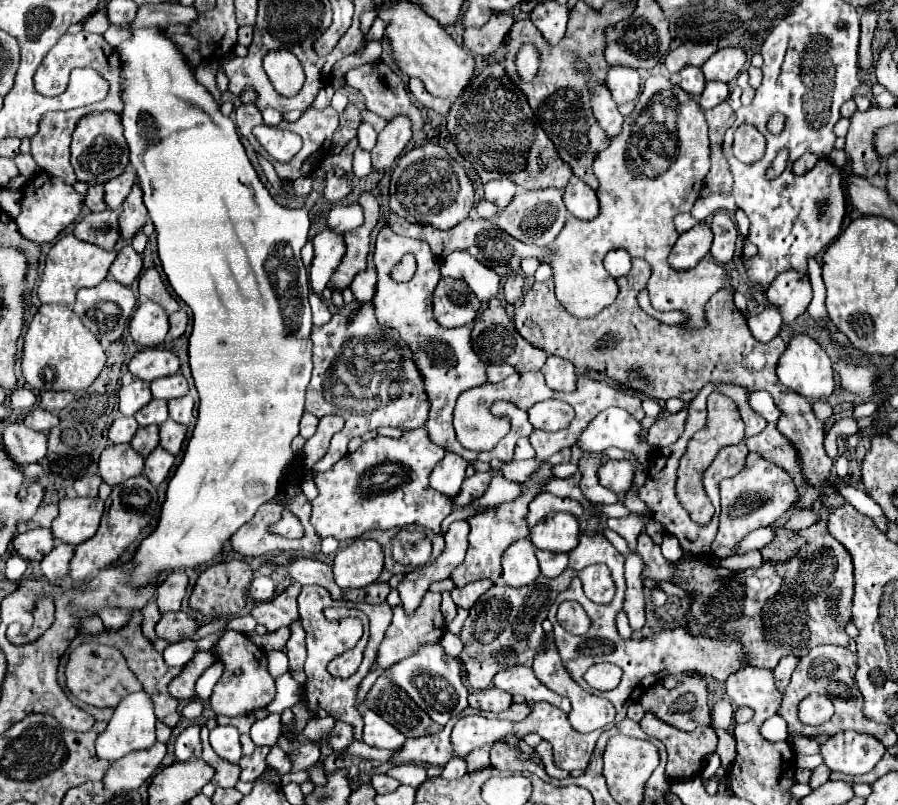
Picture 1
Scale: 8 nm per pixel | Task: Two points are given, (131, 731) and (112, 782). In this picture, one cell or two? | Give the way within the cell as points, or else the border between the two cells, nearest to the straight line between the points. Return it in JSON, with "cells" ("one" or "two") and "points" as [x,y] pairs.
{"cells":"two","points":[[109,763],[118,761],[120,758],[123,758],[128,754],[140,750],[149,750],[152,746],[155,746],[155,743],[157,741]]}

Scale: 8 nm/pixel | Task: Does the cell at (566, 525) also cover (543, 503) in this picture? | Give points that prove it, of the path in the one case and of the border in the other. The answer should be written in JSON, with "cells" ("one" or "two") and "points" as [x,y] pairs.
{"cells":"two","points":[[529,529],[532,529],[542,518],[545,518],[548,514],[554,512],[565,512],[568,514],[573,514],[578,520]]}

